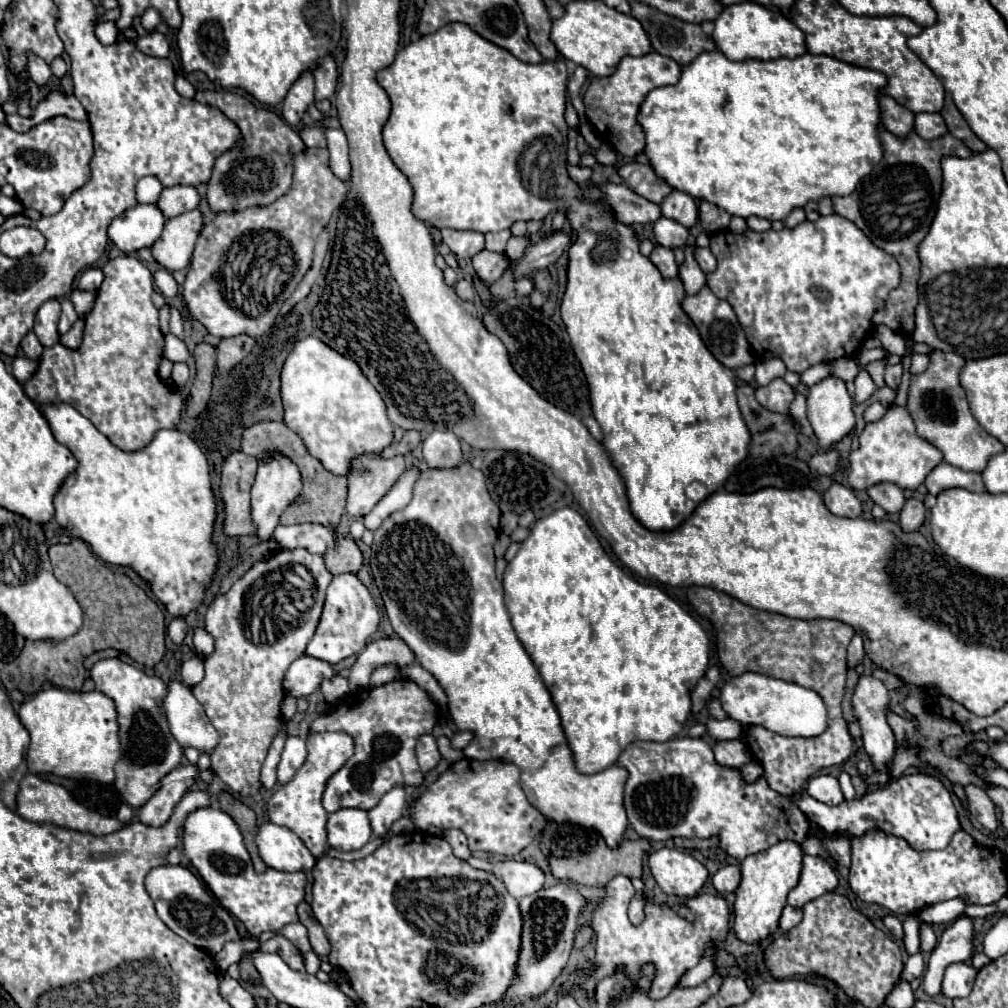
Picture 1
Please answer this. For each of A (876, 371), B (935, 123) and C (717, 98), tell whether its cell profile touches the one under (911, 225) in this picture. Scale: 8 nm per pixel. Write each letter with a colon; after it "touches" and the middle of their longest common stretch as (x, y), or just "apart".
A: apart
B: touches (928, 139)
C: touches (871, 168)

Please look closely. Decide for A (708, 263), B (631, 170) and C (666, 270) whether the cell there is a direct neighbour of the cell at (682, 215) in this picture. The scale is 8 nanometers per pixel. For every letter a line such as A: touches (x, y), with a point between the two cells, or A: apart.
A: apart
B: touches (666, 196)
C: apart

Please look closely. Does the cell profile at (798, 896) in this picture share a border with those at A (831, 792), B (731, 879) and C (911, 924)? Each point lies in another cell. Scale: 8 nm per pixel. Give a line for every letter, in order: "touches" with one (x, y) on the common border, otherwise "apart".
A: apart
B: apart
C: apart

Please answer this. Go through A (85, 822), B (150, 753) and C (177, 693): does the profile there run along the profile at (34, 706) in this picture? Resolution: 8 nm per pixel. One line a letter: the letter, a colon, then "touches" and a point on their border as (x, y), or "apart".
A: touches (34, 773)
B: touches (118, 730)
C: apart

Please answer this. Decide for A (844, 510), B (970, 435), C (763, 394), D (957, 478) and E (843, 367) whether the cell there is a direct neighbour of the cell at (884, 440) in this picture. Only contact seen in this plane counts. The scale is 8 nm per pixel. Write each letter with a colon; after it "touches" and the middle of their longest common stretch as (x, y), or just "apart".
A: touches (849, 486)
B: touches (920, 437)
C: apart
D: touches (930, 472)
E: apart

